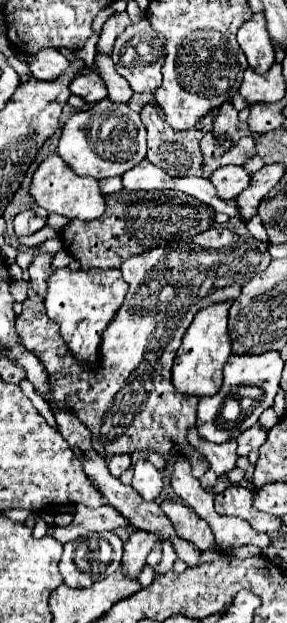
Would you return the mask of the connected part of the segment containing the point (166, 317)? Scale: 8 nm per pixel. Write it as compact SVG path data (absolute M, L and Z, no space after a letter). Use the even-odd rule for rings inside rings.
M214 224L204 234L198 234L190 240L170 242L166 246L124 260L120 270L124 280L130 284L130 290L112 322L102 332L98 364L80 364L68 352L68 346L64 344L56 328L56 322L46 316L40 296L30 296L22 302L24 310L16 318L16 334L20 338L20 344L28 348L28 352L32 352L48 372L48 402L52 404L52 408L66 408L72 414L76 414L76 418L90 430L92 448L100 456L110 458L114 454L132 454L136 450L154 450L164 458L180 454L188 458L188 462L192 464L192 474L200 478L208 470L208 462L200 458L198 450L194 450L186 440L190 426L196 422L198 398L178 392L172 384L172 364L180 346L180 334L186 332L194 314L200 308L206 308L206 304L234 302L240 296L242 286L248 280L252 280L258 272L262 272L268 266L268 262L270 254L266 246L258 242L254 236L238 236L232 230Z

